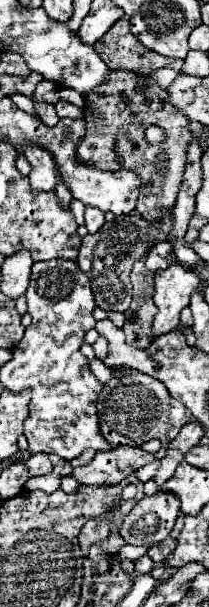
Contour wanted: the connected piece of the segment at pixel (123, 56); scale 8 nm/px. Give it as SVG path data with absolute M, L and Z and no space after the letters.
M122 16L104 36L96 42L100 58L108 64L110 70L126 70L134 74L150 74L158 68L182 70L182 60L160 56L152 50L146 50L138 38L130 32L130 22Z

